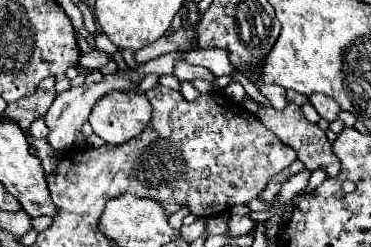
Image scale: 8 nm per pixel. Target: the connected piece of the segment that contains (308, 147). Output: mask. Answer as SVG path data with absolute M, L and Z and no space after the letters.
M258 103L256 117L258 117L258 119L262 121L262 125L266 125L284 145L292 147L292 149L298 153L298 159L306 165L308 171L322 169L322 171L328 173L328 177L338 177L338 175L340 175L340 161L338 161L338 157L334 157L332 147L330 147L330 141L326 139L326 133L324 133L318 125L310 123L310 121L302 115L300 107L296 107L294 103L288 103L288 107L286 107L284 111L276 111L276 109L270 109L270 107Z

